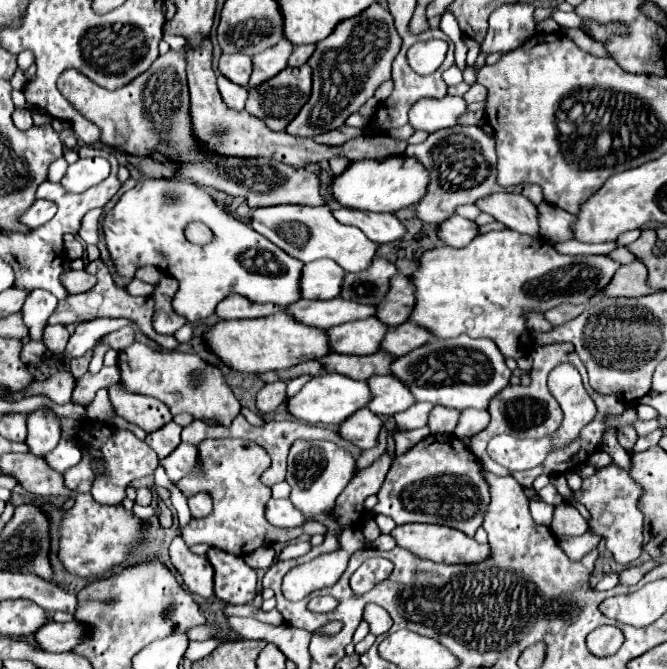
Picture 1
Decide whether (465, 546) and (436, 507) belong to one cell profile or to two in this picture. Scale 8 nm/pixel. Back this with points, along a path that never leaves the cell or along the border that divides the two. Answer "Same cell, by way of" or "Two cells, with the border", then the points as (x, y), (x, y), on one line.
Two cells, with the border (397, 525), (411, 523), (441, 524), (444, 526), (449, 526), (450, 528), (456, 528), (456, 530), (464, 532), (466, 536), (474, 537)

